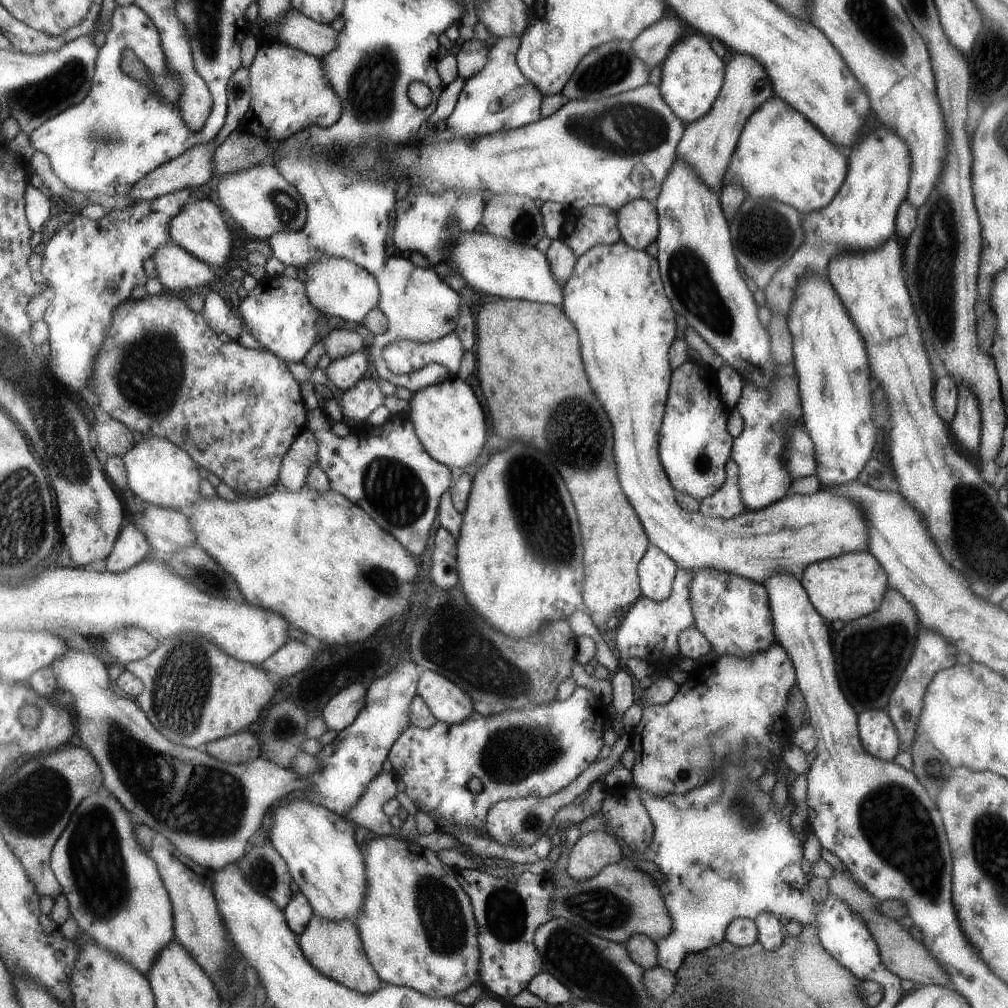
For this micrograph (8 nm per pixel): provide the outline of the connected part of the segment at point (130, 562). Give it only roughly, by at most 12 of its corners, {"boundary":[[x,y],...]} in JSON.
{"boundary":[[129,523],[105,560],[122,573],[156,551],[146,533]]}

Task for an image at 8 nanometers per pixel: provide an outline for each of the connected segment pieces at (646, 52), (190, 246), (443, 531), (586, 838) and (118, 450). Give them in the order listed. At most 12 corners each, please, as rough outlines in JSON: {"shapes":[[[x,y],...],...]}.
{"shapes":[[[660,18],[632,41],[648,69],[659,66],[679,38],[681,22]],[[189,202],[172,221],[173,242],[225,266],[233,234],[221,205]],[[445,527],[434,537],[433,588],[459,584],[457,539]],[[594,831],[574,844],[568,873],[578,881],[623,863],[615,837]],[[96,414],[99,447],[123,457],[136,444],[119,419]]]}

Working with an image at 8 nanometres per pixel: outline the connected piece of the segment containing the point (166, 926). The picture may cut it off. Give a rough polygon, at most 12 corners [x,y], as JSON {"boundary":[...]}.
{"boundary":[[86,796],[52,867],[81,931],[147,976],[175,938],[157,861]]}

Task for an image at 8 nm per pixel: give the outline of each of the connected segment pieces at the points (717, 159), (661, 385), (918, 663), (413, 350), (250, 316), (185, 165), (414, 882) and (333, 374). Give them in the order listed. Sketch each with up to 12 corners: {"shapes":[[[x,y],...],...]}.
{"shapes":[[[727,59],[714,104],[675,159],[718,191],[747,117],[773,94],[762,64]],[[623,239],[564,286],[619,478],[679,569],[761,584],[867,551],[858,505],[687,512],[658,455],[675,312]],[[919,630],[909,666],[886,713],[899,751],[916,736],[926,686],[957,652],[940,634]],[[456,331],[435,340],[393,341],[383,358],[394,374],[444,364],[457,376],[466,353]],[[259,281],[238,308],[265,349],[301,362],[344,318],[322,313],[305,283]],[[190,148],[134,184],[128,197],[152,201],[207,184],[216,148]],[[387,835],[357,927],[385,984],[448,999],[482,968],[457,868]],[[363,351],[333,360],[325,374],[331,388],[348,391],[369,370]]]}

